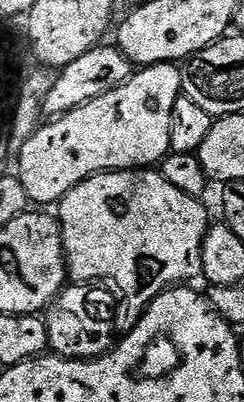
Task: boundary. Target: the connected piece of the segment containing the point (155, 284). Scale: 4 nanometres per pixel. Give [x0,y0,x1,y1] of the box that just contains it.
[56,168,212,320]

